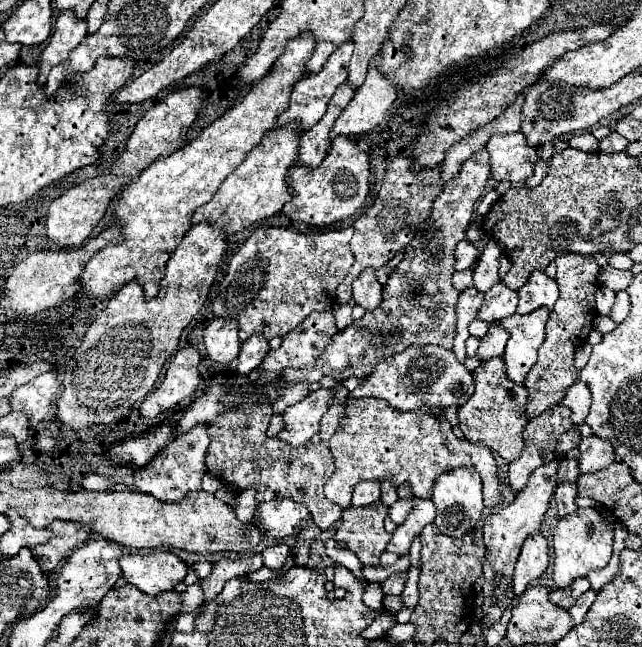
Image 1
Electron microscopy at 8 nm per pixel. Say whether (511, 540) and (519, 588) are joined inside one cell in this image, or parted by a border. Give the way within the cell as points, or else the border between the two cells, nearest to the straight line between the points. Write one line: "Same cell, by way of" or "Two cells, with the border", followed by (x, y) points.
Two cells, with the border (517, 596), (513, 592), (513, 572), (520, 549), (526, 537), (539, 532)

